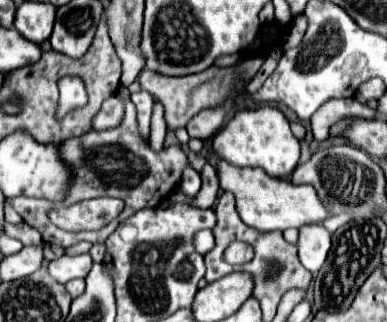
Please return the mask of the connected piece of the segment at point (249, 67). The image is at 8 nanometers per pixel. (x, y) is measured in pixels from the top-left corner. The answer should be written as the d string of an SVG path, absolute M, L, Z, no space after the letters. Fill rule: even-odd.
M253 56L253 58L247 58L243 60L241 64L231 66L231 68L219 68L219 66L211 66L199 74L191 74L191 76L161 76L161 74L155 74L151 70L143 70L139 74L139 84L145 92L149 92L155 100L159 100L165 108L165 122L167 122L167 128L169 130L179 130L179 128L185 128L185 124L197 114L201 112L203 108L213 108L213 106L219 106L233 90L235 90L235 80L237 80L237 90L239 92L245 92L245 84L257 74L257 70L261 68L261 64L265 62L263 56Z

